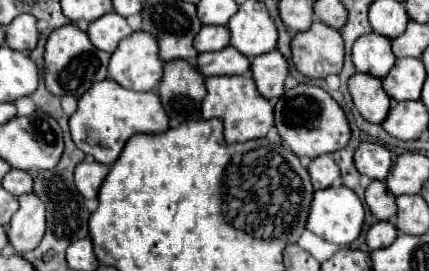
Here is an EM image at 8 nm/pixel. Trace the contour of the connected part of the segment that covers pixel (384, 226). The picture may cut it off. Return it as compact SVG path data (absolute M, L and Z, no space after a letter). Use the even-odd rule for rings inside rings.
M377 222L373 224L369 230L367 230L367 246L371 250L377 250L377 248L387 248L393 244L393 240L399 236L397 228L391 224L391 222Z

